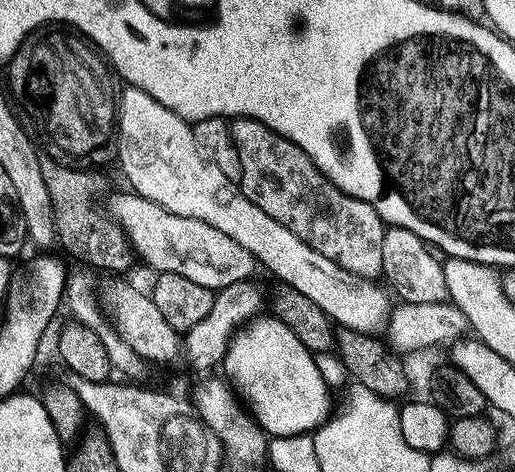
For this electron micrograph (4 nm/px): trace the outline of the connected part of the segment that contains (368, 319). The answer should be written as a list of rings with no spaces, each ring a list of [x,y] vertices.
[[[126,86],[123,91],[123,94],[122,91],[120,94],[120,105],[116,110],[118,143],[116,162],[117,165],[122,165],[122,174],[130,185],[127,187],[133,193],[144,196],[144,200],[160,204],[160,208],[168,208],[168,212],[176,212],[176,216],[192,216],[192,220],[204,220],[204,224],[220,228],[224,236],[232,236],[236,244],[248,248],[248,252],[252,252],[252,256],[263,271],[266,269],[268,273],[275,274],[281,285],[296,288],[296,292],[308,296],[308,300],[312,300],[312,304],[316,304],[316,308],[323,310],[331,322],[338,326],[347,326],[356,332],[374,336],[379,333],[377,330],[381,326],[383,329],[389,323],[392,309],[391,295],[385,289],[382,291],[377,286],[379,284],[377,281],[356,276],[340,268],[340,264],[328,260],[328,256],[320,256],[320,252],[304,244],[304,240],[300,240],[296,232],[284,228],[280,220],[272,220],[272,216],[268,216],[264,208],[252,204],[252,200],[248,200],[248,196],[242,191],[241,185],[228,180],[228,176],[224,176],[224,172],[220,172],[220,168],[216,168],[216,164],[212,164],[212,160],[202,153],[202,149],[196,144],[191,123],[176,116],[176,112],[164,108],[164,104],[152,100],[152,96],[148,96],[148,92],[140,88]]]

